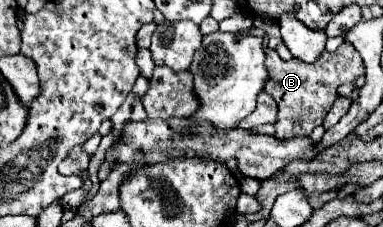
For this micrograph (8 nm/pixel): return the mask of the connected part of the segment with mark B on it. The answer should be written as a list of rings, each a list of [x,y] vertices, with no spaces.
[[[345,42],[335,52],[325,50],[321,58],[315,60],[315,64],[305,64],[295,58],[285,62],[277,56],[277,52],[271,52],[271,56],[267,58],[267,72],[269,72],[269,80],[263,90],[271,94],[279,104],[275,138],[285,140],[295,136],[309,136],[315,126],[321,126],[337,98],[337,88],[345,82],[355,82],[359,76],[363,76],[365,66],[359,52]]]

